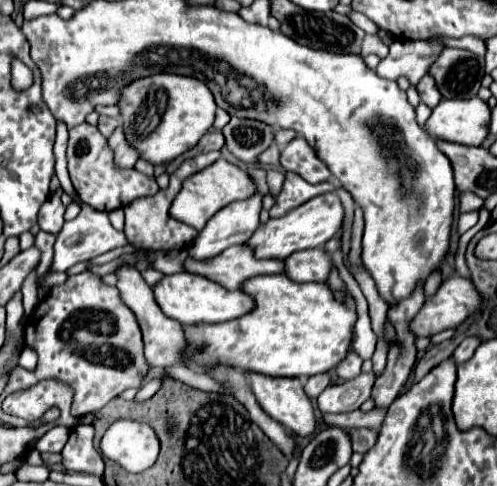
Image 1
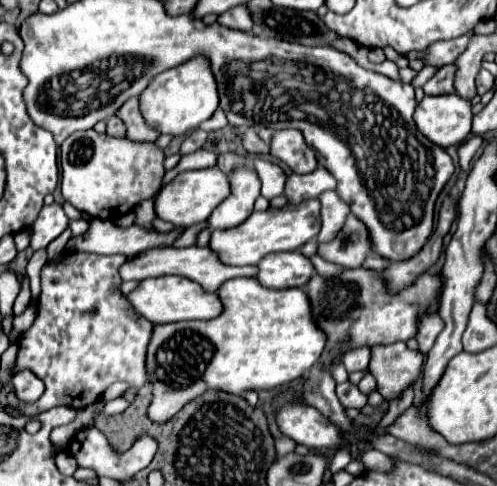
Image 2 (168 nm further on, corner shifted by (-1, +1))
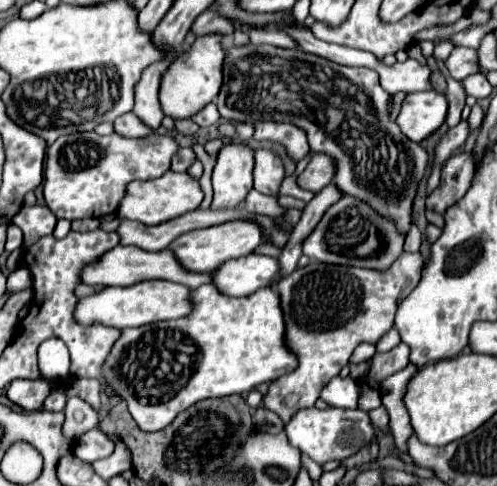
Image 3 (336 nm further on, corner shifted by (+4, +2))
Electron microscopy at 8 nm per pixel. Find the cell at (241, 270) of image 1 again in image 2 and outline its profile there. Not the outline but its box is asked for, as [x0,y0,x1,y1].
[120,247,258,291]

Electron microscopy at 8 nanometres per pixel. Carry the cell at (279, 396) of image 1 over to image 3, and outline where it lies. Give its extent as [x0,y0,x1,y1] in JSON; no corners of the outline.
[285,408,377,464]

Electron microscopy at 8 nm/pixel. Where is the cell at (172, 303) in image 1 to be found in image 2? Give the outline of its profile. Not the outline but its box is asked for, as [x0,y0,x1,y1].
[128,275,224,323]

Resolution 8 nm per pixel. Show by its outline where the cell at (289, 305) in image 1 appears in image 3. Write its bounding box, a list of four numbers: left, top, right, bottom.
[101,284,295,432]

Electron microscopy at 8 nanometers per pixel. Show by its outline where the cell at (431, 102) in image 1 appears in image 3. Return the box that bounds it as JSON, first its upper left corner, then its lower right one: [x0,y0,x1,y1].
[445,46,481,80]

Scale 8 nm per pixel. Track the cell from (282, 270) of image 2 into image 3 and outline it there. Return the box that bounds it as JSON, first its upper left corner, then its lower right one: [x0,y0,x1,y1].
[211,254,279,296]

